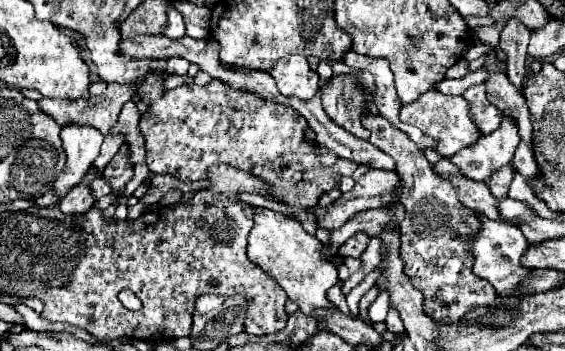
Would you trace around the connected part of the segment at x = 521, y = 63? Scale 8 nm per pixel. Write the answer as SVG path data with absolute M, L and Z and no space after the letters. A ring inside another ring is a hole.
M508 21L500 31L500 43L498 47L506 55L508 65L508 77L518 87L520 93L523 90L523 82L527 73L526 47L530 41L530 31L526 25L520 25L520 21Z

